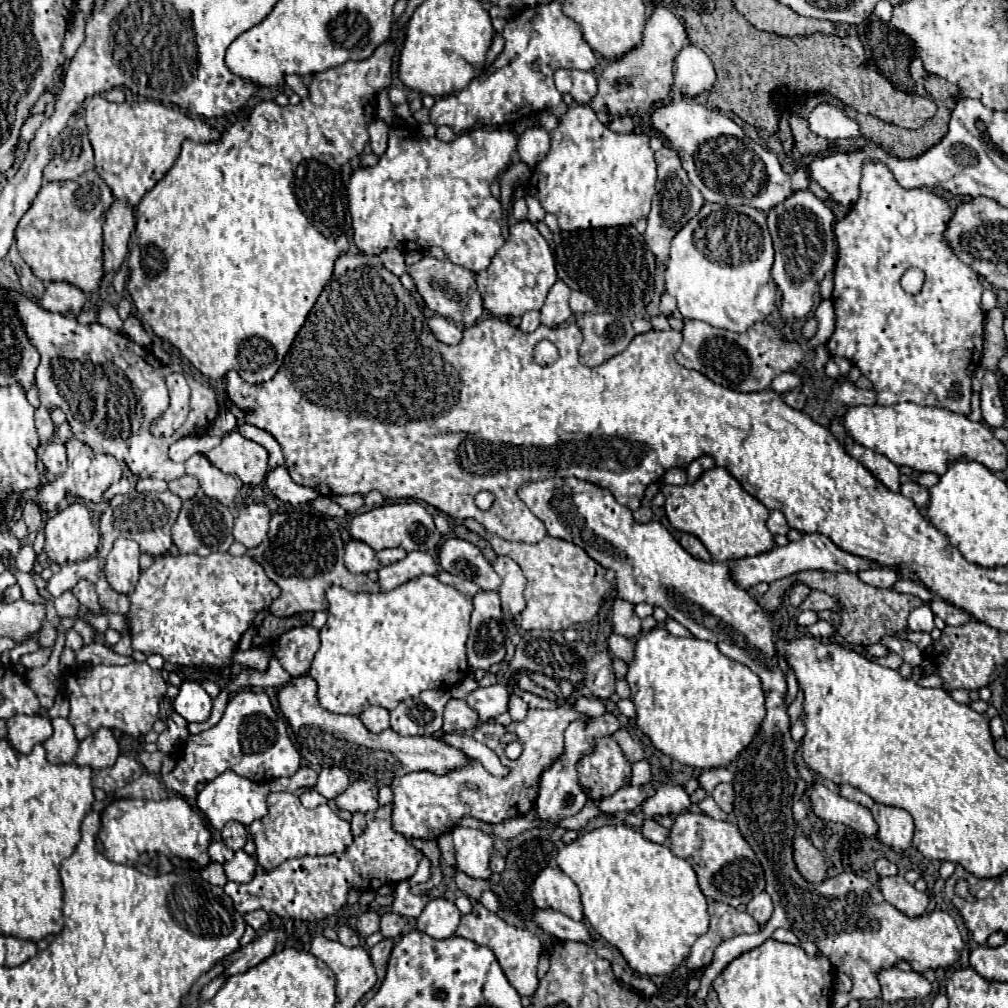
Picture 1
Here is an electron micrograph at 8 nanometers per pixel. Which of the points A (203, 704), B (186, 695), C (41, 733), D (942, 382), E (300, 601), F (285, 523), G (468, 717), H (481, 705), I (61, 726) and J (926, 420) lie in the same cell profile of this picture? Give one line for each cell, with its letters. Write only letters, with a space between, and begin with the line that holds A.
A B
C
D
E F
G
H
I
J

